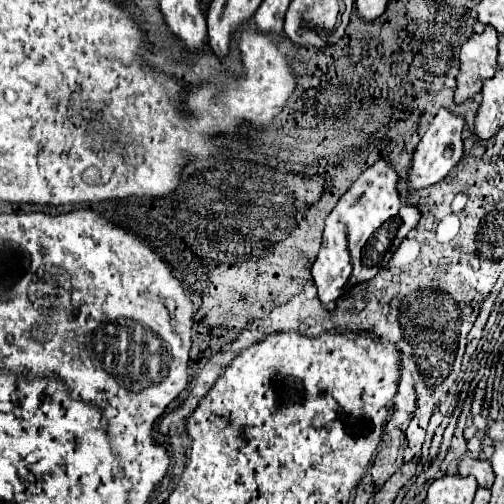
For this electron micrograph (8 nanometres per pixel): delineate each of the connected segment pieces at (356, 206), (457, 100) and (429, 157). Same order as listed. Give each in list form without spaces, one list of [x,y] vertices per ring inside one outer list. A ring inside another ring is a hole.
[[[378,160],[374,166],[362,172],[362,176],[348,188],[348,192],[338,200],[338,204],[326,218],[324,242],[312,266],[312,280],[318,290],[318,300],[322,308],[326,308],[328,312],[334,312],[338,298],[344,296],[354,286],[352,250],[356,250],[356,254],[362,252],[362,248],[366,246],[366,240],[370,240],[370,232],[376,232],[390,220],[398,220],[398,228],[392,240],[392,244],[398,244],[398,240],[402,240],[418,224],[420,210],[416,206],[402,204],[396,192],[396,184],[398,184],[398,176],[394,168],[386,160]]]
[[[484,28],[482,34],[472,36],[460,48],[460,70],[456,76],[454,104],[462,104],[474,98],[484,80],[496,74],[496,56],[498,56],[498,34],[494,28]]]
[[[444,108],[436,114],[436,118],[432,120],[430,128],[420,138],[420,142],[418,142],[414,154],[412,154],[408,180],[406,180],[408,192],[420,190],[420,188],[428,188],[430,184],[436,184],[436,182],[440,182],[442,178],[446,178],[450,174],[450,170],[462,158],[462,128],[464,128],[464,118],[462,116],[452,116]]]

